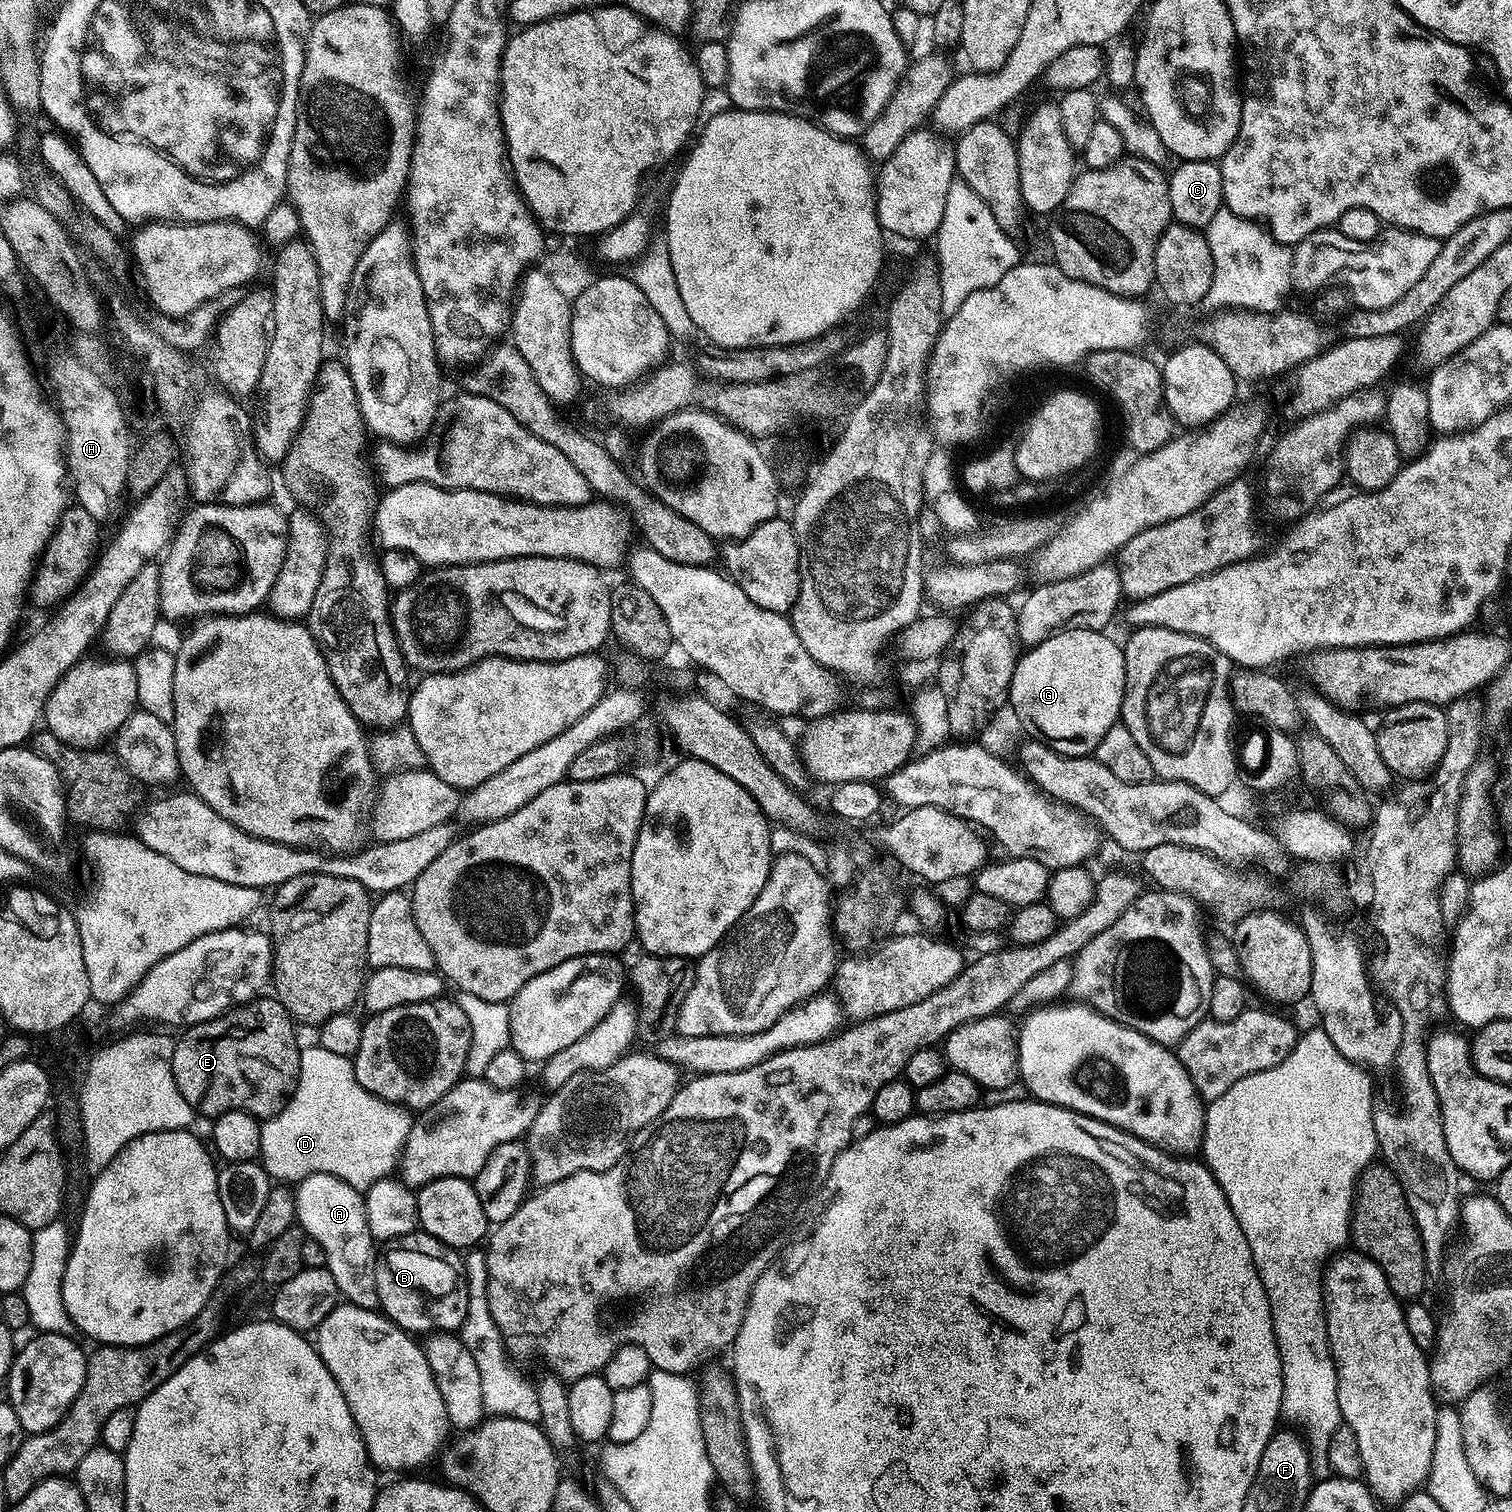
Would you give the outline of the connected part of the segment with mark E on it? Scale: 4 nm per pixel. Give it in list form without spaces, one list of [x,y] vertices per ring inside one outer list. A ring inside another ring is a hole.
[[[275,998],[249,1000],[201,1024],[185,1027],[173,1046],[172,1073],[182,1098],[200,1115],[215,1118],[227,1112],[245,1112],[267,1118],[287,1106],[299,1078],[301,1045],[296,1045],[296,1028],[292,1015]]]

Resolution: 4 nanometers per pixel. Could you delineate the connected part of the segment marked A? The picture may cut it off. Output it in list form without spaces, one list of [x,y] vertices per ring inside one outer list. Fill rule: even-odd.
[[[314,1172],[297,1183],[294,1198],[297,1225],[326,1250],[325,1267],[333,1275],[341,1297],[349,1304],[377,1309],[378,1248],[366,1221],[363,1193],[336,1175]]]

